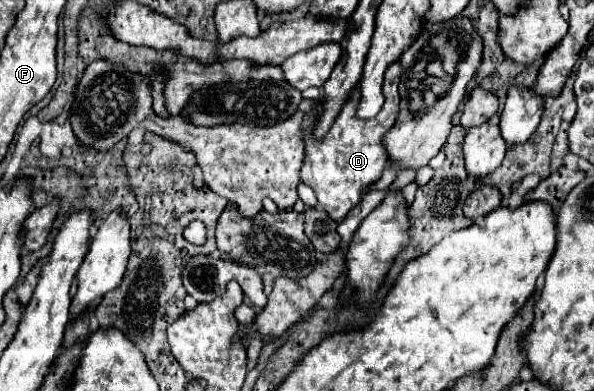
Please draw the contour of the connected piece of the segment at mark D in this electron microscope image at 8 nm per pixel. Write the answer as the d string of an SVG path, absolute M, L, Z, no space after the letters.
M398 61L386 69L386 77L384 77L384 85L382 85L382 93L384 93L386 101L384 101L384 107L380 109L380 113L372 119L356 117L356 109L360 103L360 91L358 91L358 87L354 87L350 91L346 103L342 105L338 117L334 119L330 131L322 139L314 139L314 125L316 125L318 109L312 109L308 113L308 119L302 121L302 135L304 135L306 147L304 147L304 163L300 169L300 181L304 185L312 187L314 195L318 197L320 209L324 209L338 223L350 213L350 209L354 209L360 203L362 191L380 179L380 175L388 163L388 153L384 153L382 137L386 135L386 131L392 129L392 125L398 117L400 73L402 73L402 67Z

